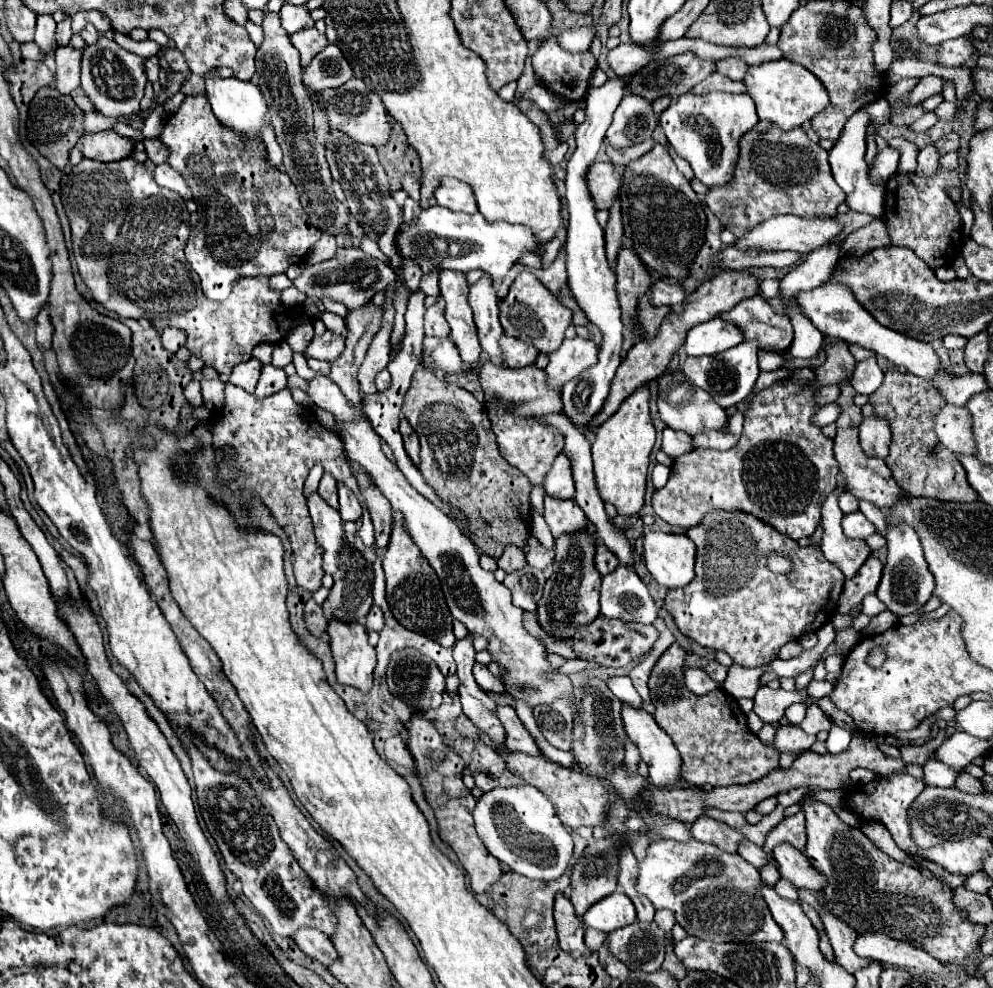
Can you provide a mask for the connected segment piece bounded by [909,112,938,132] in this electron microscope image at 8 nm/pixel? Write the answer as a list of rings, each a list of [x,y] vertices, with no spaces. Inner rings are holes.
[[[934,112],[924,113],[917,121],[915,121],[909,128],[915,132],[924,132],[931,126],[936,124],[937,115]]]

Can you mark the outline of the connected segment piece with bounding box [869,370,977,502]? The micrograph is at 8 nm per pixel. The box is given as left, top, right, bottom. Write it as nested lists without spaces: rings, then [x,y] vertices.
[[[889,370],[877,392],[869,396],[875,412],[889,418],[893,440],[889,446],[887,464],[893,472],[897,484],[909,496],[925,496],[935,500],[953,500],[953,502],[975,502],[977,492],[969,486],[963,466],[957,460],[957,454],[947,450],[937,436],[933,434],[933,418],[937,410],[945,404],[943,396],[931,388],[923,378],[913,374],[901,374]]]

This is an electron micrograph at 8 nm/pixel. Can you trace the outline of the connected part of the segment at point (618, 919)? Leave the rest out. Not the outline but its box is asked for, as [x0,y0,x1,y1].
[583,892,637,934]

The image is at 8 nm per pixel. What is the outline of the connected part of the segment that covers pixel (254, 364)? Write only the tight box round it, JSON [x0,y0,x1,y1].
[229,358,261,392]

